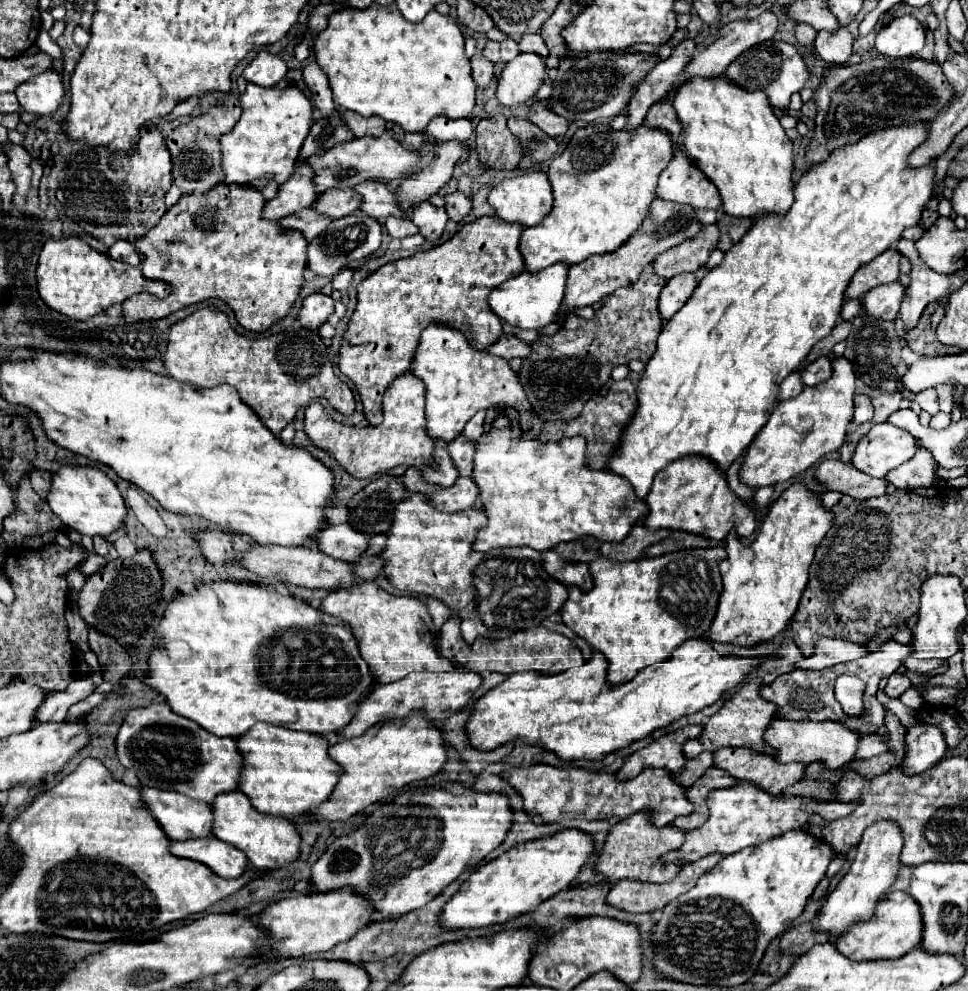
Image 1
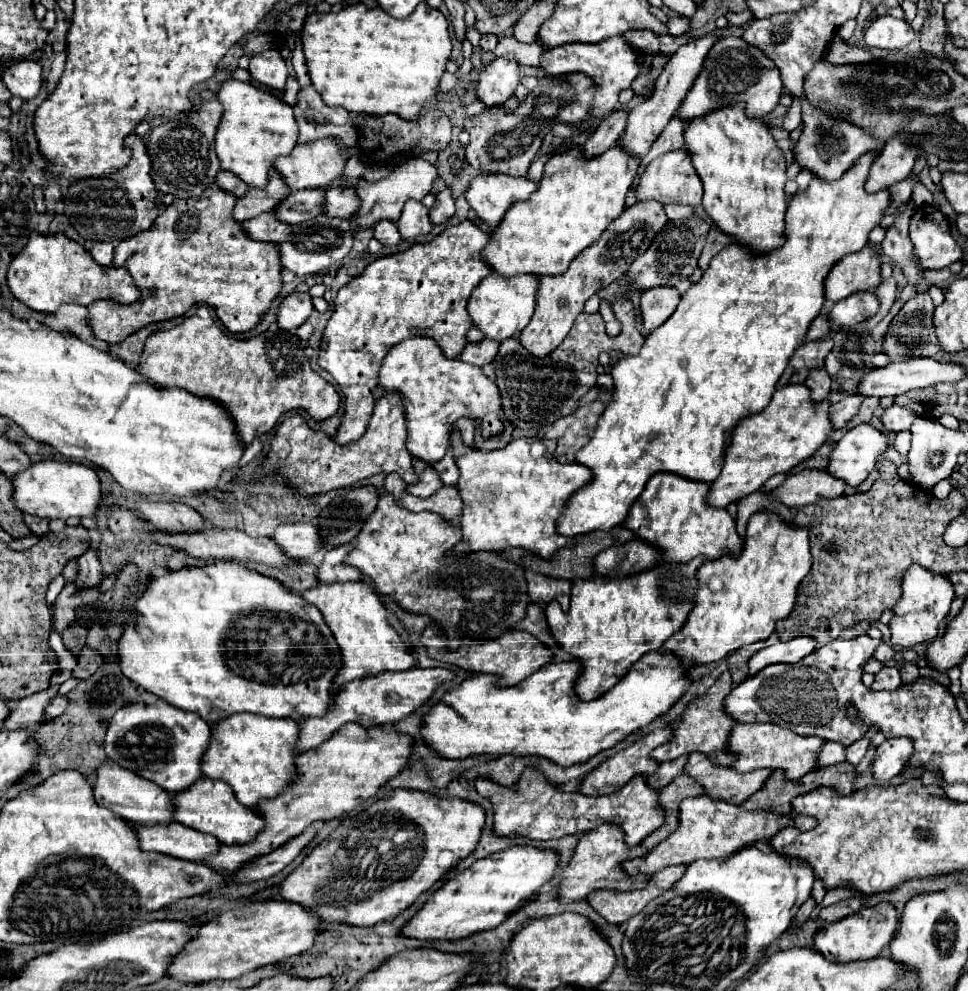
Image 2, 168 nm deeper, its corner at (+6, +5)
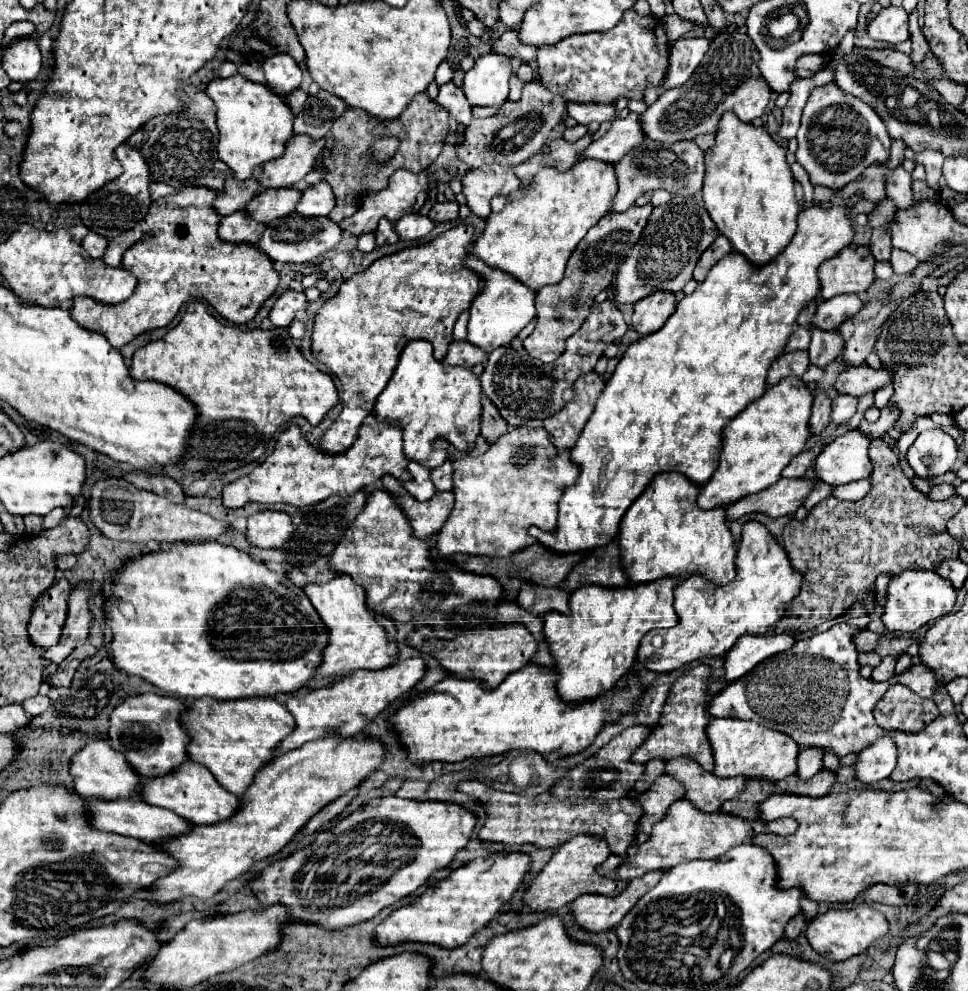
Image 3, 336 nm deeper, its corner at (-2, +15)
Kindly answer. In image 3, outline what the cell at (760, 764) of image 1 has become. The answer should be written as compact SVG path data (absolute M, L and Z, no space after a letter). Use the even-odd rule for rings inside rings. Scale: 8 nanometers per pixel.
M689 756L667 760L665 772L683 782L685 798L693 800L693 804L697 804L697 808L705 812L717 812L721 810L725 800L741 796L749 780L745 776L737 778L715 776L713 772L705 772L701 764Z

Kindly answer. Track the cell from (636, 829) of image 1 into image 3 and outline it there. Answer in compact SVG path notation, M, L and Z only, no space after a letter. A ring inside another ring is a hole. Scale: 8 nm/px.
M579 834L573 840L561 844L549 864L537 874L537 878L529 884L525 902L531 906L535 912L555 912L561 906L573 902L581 894L595 892L595 894L605 894L605 896L615 896L627 888L629 882L623 880L609 880L607 876L601 876L597 870L599 866L611 856L611 848L605 838L599 836L585 836Z

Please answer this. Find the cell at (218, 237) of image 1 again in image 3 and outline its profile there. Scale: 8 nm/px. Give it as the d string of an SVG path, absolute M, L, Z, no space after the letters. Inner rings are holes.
M189 186L173 196L155 200L149 216L133 230L113 238L103 256L105 264L123 264L137 276L135 294L119 304L75 298L71 308L73 320L91 332L103 334L113 348L121 348L145 330L167 326L179 308L193 298L207 300L233 324L251 322L263 302L277 290L279 274L273 268L273 260L255 244L225 242L217 236L221 222L221 216L213 208L217 194L217 190L205 186Z

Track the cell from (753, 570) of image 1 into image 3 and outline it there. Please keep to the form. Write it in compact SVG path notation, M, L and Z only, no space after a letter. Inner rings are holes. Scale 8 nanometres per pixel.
M749 520L737 550L737 576L727 584L713 584L699 574L675 588L679 624L669 630L647 632L639 644L637 660L653 672L673 672L703 656L723 656L745 634L767 634L783 618L789 602L801 590L801 572L791 566L789 554L769 534L767 526Z

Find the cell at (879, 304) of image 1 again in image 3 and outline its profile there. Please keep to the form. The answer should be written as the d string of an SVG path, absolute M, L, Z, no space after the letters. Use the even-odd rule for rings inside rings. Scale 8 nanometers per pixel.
M841 294L833 300L823 300L817 306L813 324L823 330L837 330L841 322L853 318L863 306L865 302L859 298L859 294Z

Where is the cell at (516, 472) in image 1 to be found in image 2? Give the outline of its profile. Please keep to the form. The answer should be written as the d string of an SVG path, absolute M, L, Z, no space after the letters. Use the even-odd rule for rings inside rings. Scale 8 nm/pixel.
M451 430L451 448L459 468L457 490L463 500L461 512L461 542L449 550L459 552L501 552L505 548L523 548L539 558L551 558L563 546L573 544L573 538L555 532L557 518L567 498L591 480L591 470L581 464L559 464L547 454L527 454L529 440L511 440L505 448L481 452L467 448L457 430Z

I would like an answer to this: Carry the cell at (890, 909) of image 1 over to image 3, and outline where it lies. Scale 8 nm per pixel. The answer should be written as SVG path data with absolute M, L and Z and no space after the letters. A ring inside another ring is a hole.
M859 904L851 910L821 908L819 914L807 924L809 944L831 962L841 962L855 954L865 952L875 940L881 940L883 936L887 936L887 932L889 932L889 922L885 920L885 916L881 916L879 910L865 904Z

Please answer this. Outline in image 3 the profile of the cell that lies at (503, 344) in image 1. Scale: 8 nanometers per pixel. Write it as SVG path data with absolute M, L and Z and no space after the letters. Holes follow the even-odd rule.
M453 340L443 362L445 364L461 364L461 366L473 368L475 364L485 364L487 362L487 354L485 354L485 350L477 348L475 344L467 342L467 340L463 340L463 342L455 342Z

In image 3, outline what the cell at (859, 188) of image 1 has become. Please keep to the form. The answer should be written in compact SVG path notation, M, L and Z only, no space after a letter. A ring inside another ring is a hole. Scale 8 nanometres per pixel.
M835 190L831 206L803 206L799 212L799 228L791 244L769 264L755 266L739 252L729 252L707 274L693 294L677 302L675 312L663 328L629 344L621 356L613 376L597 400L595 412L587 428L573 446L571 460L581 466L581 474L573 486L565 490L559 504L557 534L533 532L543 546L555 552L581 552L609 544L617 536L619 522L633 500L645 490L655 474L681 472L695 484L705 484L717 470L723 428L753 400L767 390L767 372L783 354L793 326L803 308L821 292L817 268L853 242L853 206L861 194L843 198Z

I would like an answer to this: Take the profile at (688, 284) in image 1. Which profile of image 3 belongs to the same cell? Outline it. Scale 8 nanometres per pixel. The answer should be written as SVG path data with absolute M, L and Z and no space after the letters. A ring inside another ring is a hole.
M653 292L651 296L641 298L635 304L635 312L633 312L633 328L637 332L651 334L655 330L659 330L667 318L675 312L675 294L673 292Z

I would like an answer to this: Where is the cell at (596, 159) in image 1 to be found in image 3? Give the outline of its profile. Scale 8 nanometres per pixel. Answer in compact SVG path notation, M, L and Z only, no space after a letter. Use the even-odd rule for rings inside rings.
M579 160L565 172L541 168L527 188L491 200L493 212L487 218L487 228L475 240L471 252L485 264L529 284L533 290L545 284L557 284L563 280L567 260L575 246L591 226L611 212L615 194L617 172L609 162Z

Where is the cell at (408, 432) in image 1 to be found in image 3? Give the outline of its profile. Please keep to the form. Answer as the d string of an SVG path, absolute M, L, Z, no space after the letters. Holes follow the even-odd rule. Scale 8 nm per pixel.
M369 414L363 420L363 428L355 444L341 452L341 454L327 454L319 446L307 442L299 426L289 426L285 432L279 434L275 450L261 462L251 474L227 484L223 488L223 504L229 508L245 506L247 502L261 502L261 504L275 504L285 502L293 506L309 506L321 502L333 494L353 494L373 480L381 478L383 474L393 474L395 478L407 476L409 458L403 452L403 430L397 422L379 420L377 416Z

